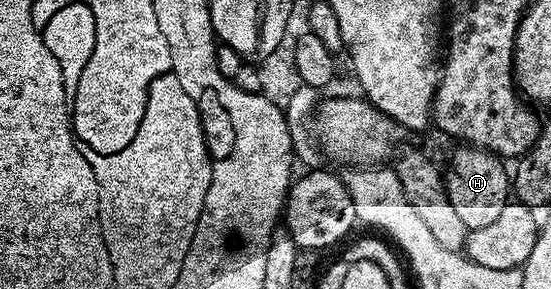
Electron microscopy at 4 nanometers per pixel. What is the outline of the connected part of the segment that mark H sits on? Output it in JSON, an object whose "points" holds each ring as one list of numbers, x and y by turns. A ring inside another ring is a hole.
{"points":[[461,143,449,157,449,166,444,166,445,189,449,193,456,213,469,229,487,227,503,212,503,207,511,200,511,177,503,166,502,158,487,149]]}

